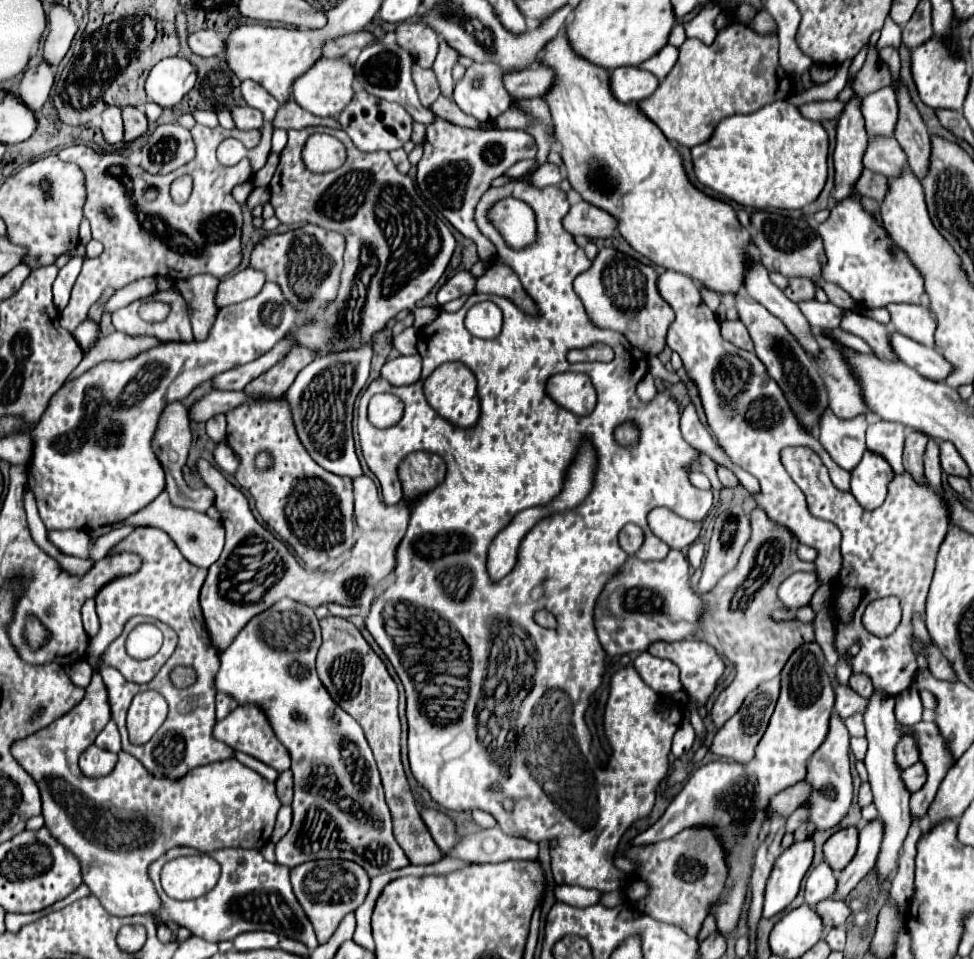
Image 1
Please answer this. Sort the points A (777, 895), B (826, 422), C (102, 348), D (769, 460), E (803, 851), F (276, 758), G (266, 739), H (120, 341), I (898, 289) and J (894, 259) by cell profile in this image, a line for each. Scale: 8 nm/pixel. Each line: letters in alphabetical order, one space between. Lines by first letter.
A E
B
C H
D
F G
I J

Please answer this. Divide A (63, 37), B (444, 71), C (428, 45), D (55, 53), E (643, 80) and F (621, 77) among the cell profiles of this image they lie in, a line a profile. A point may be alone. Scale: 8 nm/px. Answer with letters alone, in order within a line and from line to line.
A D
B
C
E F

